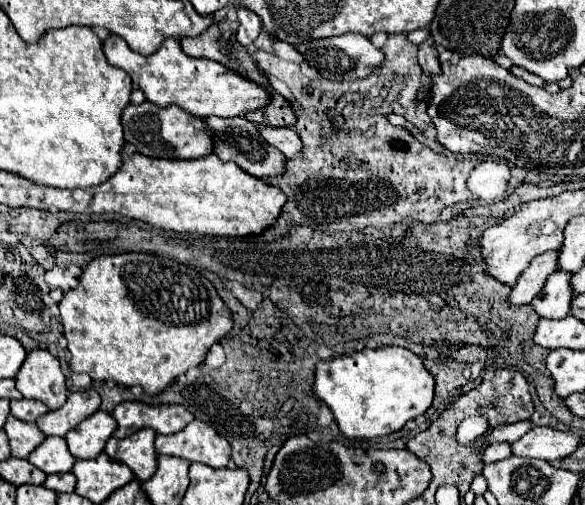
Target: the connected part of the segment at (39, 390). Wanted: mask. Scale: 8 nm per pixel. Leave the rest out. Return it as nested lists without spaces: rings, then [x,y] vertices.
[[[32,349],[16,377],[16,389],[28,397],[58,409],[66,403],[66,379],[58,359],[48,349]]]

